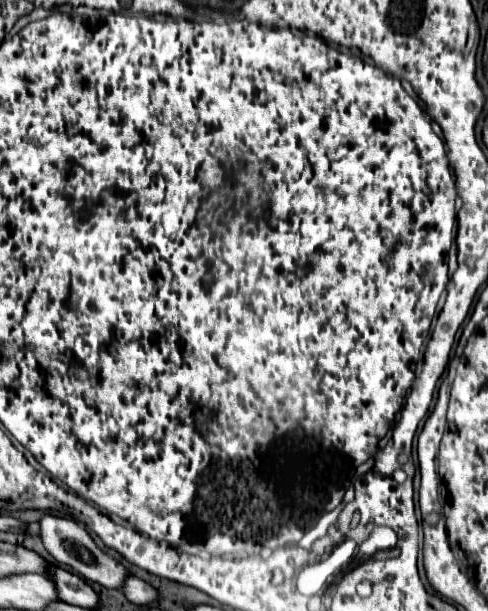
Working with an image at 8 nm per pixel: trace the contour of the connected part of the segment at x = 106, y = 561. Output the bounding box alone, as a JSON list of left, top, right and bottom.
[39,514,127,588]

